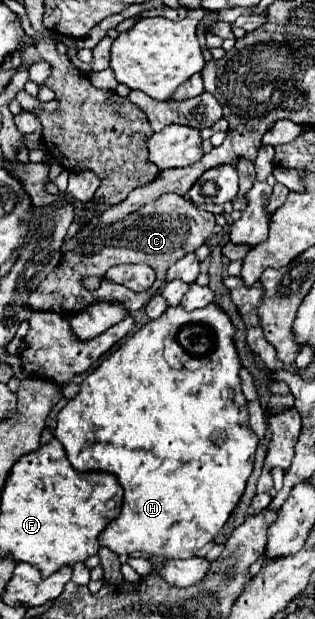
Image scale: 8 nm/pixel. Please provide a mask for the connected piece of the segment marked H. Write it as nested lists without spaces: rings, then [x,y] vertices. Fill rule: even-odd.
[[[209,304],[207,308],[199,308],[199,310],[191,310],[187,312],[183,306],[175,306],[175,308],[167,308],[167,312],[159,318],[159,320],[149,320],[147,324],[141,326],[139,332],[135,332],[131,338],[127,338],[115,352],[111,352],[101,366],[97,366],[81,384],[81,392],[69,400],[65,404],[65,408],[59,412],[57,416],[57,428],[55,428],[55,438],[63,442],[67,458],[71,462],[73,468],[77,468],[79,472],[89,472],[89,470],[101,470],[101,472],[109,472],[115,474],[119,484],[125,490],[125,498],[123,498],[123,508],[119,518],[115,518],[101,534],[99,534],[99,544],[113,550],[115,554],[145,554],[145,556],[157,556],[157,558],[165,558],[165,560],[173,560],[173,558],[191,558],[197,554],[199,548],[203,548],[207,542],[211,542],[223,528],[223,524],[227,522],[227,518],[231,516],[233,508],[237,506],[237,502],[243,496],[247,478],[253,470],[253,460],[255,460],[255,448],[259,444],[257,434],[249,428],[249,410],[247,410],[247,398],[241,392],[241,378],[239,378],[239,370],[241,370],[241,362],[239,362],[239,354],[235,350],[233,344],[233,334],[235,334],[235,326],[231,324],[229,316],[217,306],[217,304]],[[183,328],[193,328],[193,334],[189,336],[189,340],[207,340],[207,356],[217,356],[215,362],[211,364],[203,364],[197,366],[195,370],[189,368],[173,368],[167,360],[165,360],[165,338],[171,334],[171,330],[183,330]]]

